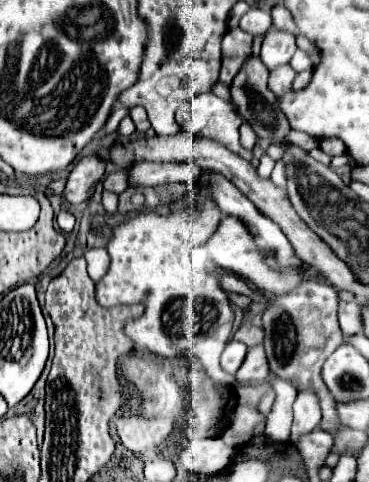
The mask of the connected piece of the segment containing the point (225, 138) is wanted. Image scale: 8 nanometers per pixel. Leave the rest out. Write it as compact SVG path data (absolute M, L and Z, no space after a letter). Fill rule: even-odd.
M211 92L200 94L192 100L190 114L182 123L177 123L192 136L204 136L215 140L230 148L232 152L240 154L242 158L252 160L252 152L244 150L238 142L238 128L242 124L242 118L231 101L216 97Z

